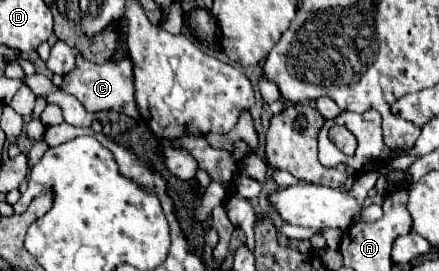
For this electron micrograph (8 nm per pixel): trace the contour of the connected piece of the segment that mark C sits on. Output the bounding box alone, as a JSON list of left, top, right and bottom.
[60,55,138,119]

